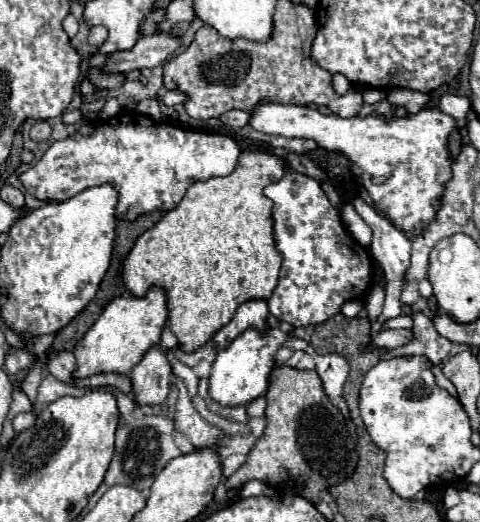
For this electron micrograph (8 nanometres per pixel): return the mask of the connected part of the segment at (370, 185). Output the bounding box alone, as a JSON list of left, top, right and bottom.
[250,100,456,236]

